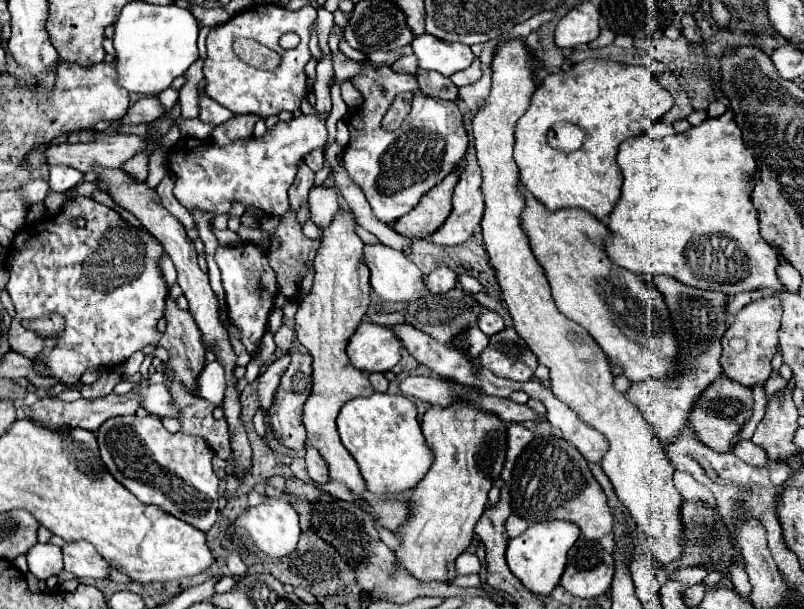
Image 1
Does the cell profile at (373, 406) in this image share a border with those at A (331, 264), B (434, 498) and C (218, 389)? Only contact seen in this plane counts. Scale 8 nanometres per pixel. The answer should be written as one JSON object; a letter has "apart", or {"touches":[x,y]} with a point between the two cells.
{"A":{"touches":[342,442]},"B":{"touches":[431,453]},"C":"apart"}

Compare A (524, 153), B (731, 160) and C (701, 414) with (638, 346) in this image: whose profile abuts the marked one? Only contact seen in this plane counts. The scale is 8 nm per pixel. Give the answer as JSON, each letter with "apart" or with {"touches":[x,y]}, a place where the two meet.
{"A":{"touches":[557,209]},"B":{"touches":[614,261]},"C":"apart"}

